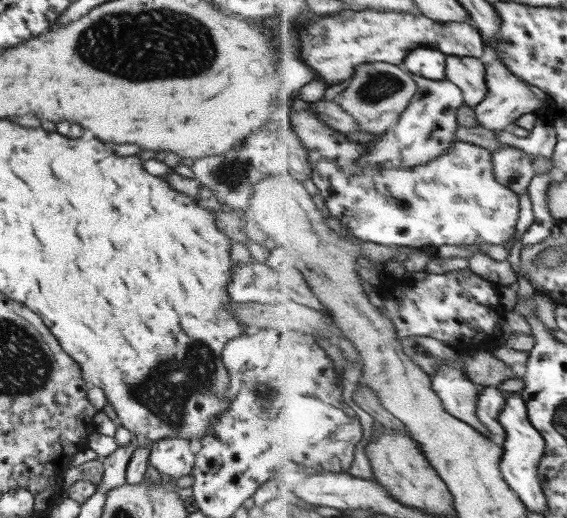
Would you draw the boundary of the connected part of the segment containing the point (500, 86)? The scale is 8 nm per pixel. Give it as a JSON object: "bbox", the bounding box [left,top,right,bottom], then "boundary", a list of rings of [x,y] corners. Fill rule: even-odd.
{"bbox":[475,60,546,131],"boundary":[[[493,60],[487,63],[487,84],[489,86],[489,95],[487,98],[475,107],[479,126],[494,131],[503,131],[510,129],[515,125],[519,117],[537,113],[540,108],[546,108],[546,101],[543,103],[529,88],[529,82],[525,82],[521,77],[515,76],[512,70],[508,68],[503,61]]]}

